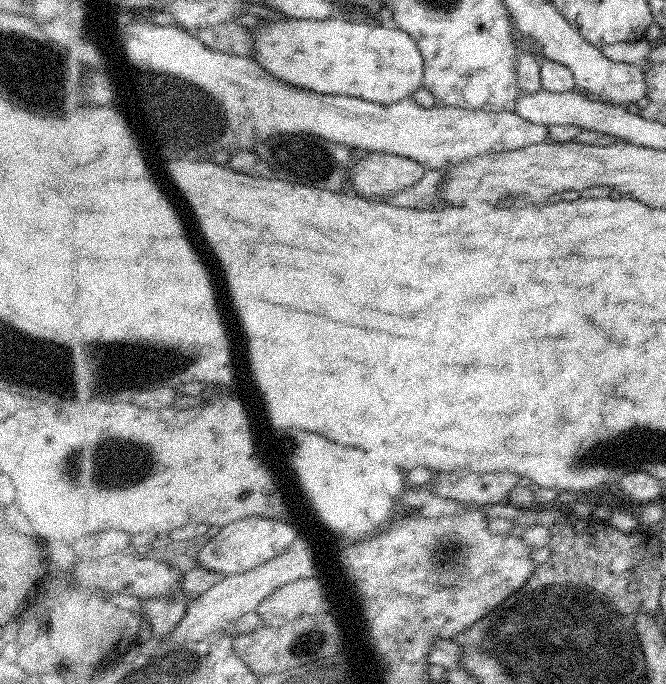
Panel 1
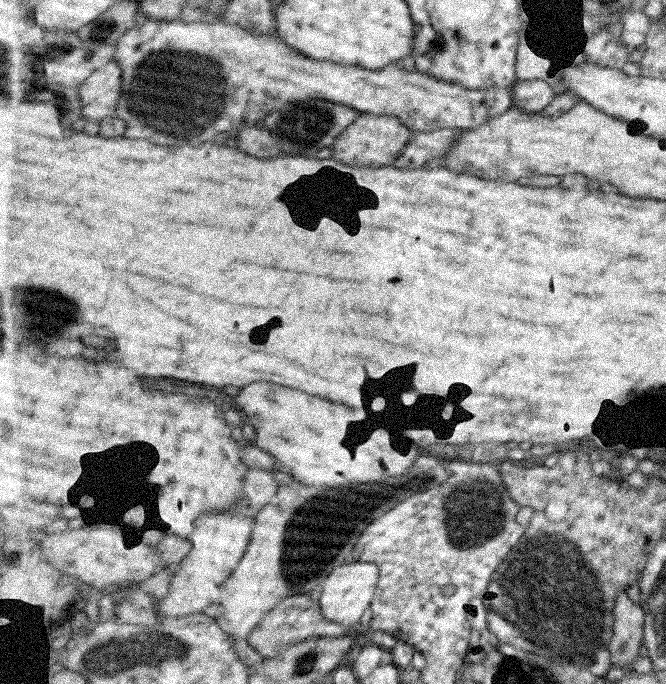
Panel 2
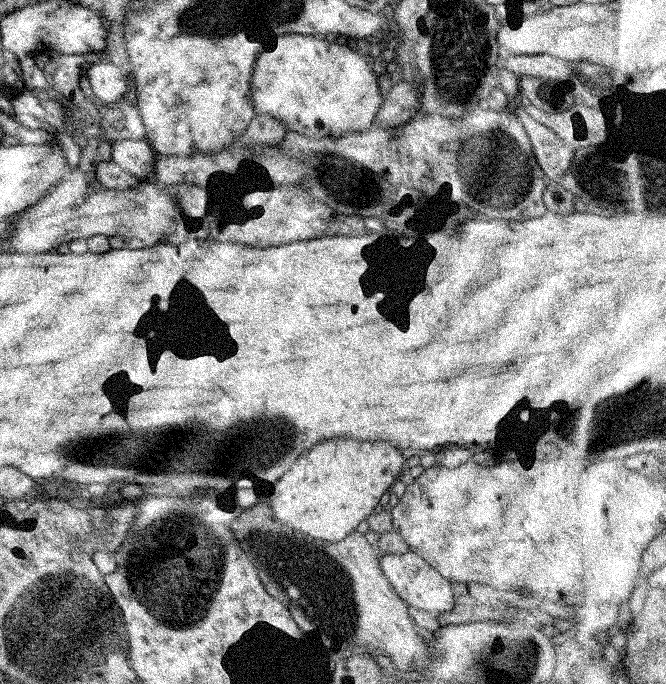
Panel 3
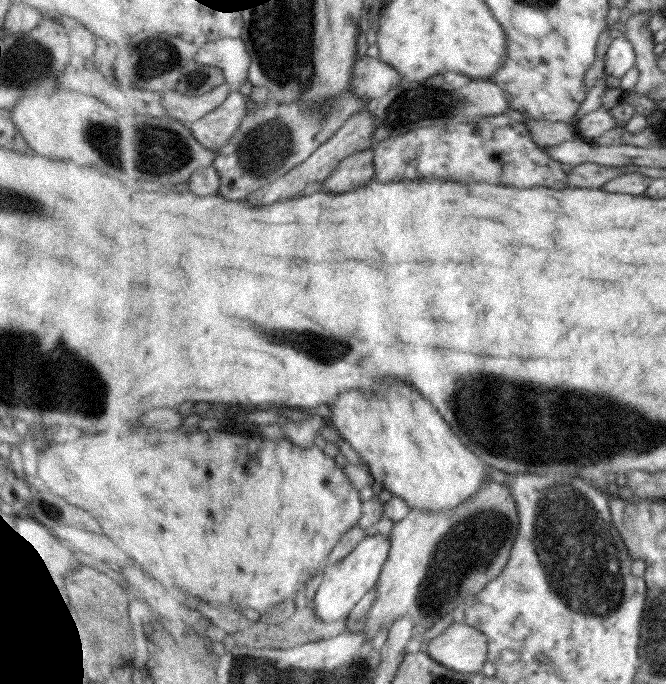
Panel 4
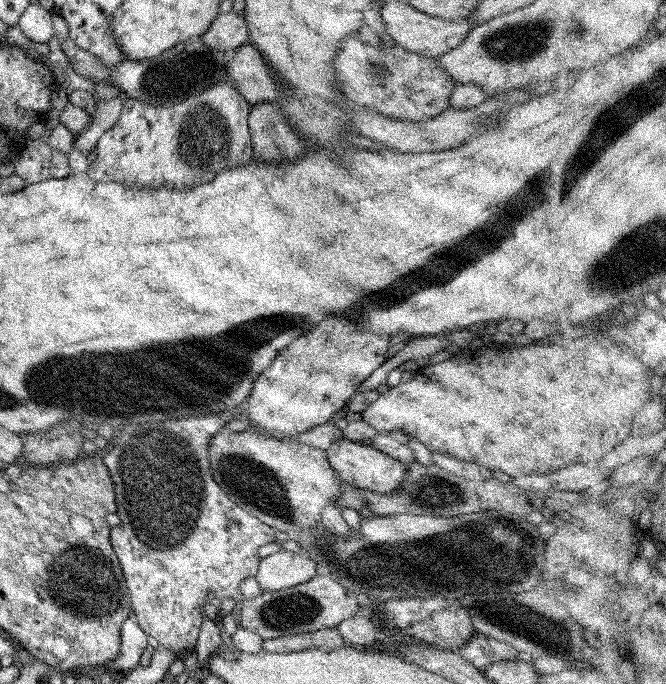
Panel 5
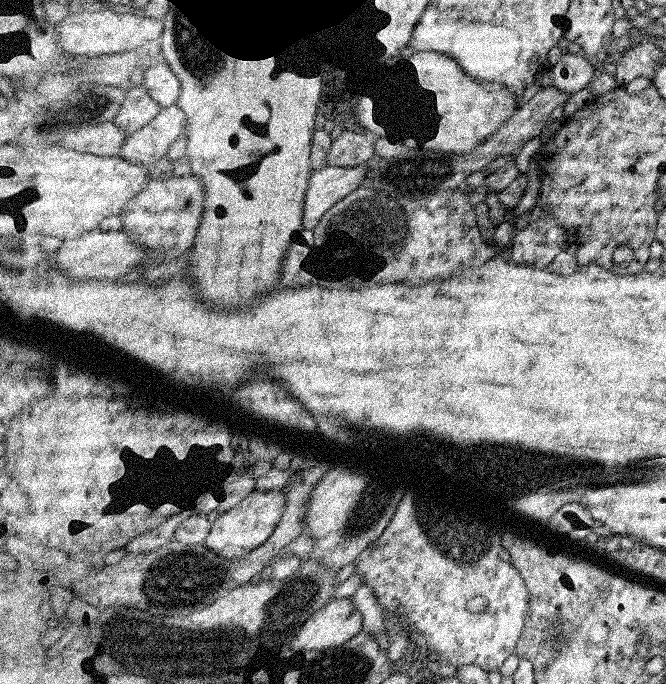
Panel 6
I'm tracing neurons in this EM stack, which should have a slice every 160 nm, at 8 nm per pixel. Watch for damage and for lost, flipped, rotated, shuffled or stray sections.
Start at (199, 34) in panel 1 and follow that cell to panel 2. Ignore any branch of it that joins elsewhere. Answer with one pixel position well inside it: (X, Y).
(251, 10)

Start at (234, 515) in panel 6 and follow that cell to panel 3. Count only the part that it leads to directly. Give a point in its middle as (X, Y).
(421, 586)

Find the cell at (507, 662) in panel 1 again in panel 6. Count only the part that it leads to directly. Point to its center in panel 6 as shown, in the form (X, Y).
(586, 602)

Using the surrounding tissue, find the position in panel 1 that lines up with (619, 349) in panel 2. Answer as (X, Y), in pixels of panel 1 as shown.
(636, 378)

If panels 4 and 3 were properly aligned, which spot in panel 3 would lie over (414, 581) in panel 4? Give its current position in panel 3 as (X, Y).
(346, 591)

